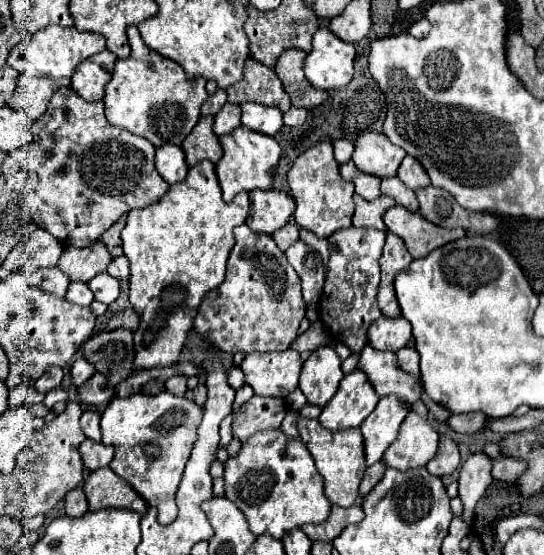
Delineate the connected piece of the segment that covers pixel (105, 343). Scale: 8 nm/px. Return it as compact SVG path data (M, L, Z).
M119 328L101 332L83 344L83 358L113 386L125 380L133 362L133 332Z

